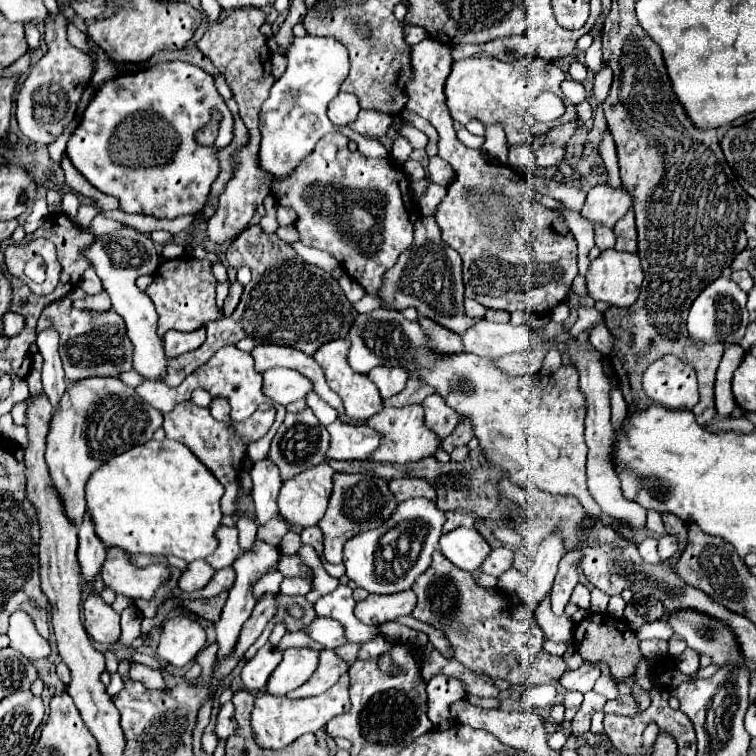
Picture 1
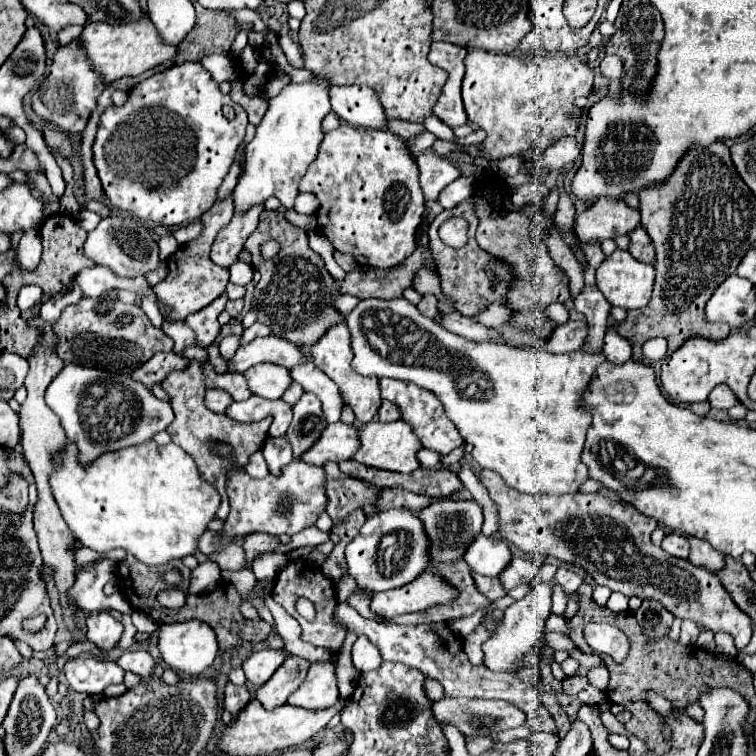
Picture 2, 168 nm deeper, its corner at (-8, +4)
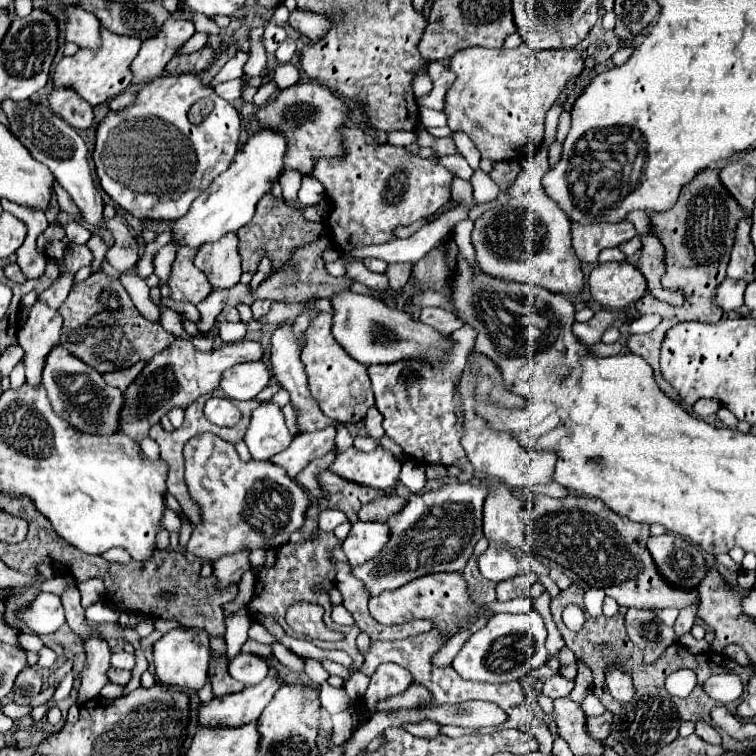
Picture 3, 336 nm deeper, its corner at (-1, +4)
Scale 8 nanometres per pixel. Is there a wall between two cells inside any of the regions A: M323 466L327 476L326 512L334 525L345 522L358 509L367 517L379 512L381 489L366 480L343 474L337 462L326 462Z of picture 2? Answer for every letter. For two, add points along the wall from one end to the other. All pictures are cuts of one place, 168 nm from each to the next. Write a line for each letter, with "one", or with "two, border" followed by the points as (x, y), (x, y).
A: one

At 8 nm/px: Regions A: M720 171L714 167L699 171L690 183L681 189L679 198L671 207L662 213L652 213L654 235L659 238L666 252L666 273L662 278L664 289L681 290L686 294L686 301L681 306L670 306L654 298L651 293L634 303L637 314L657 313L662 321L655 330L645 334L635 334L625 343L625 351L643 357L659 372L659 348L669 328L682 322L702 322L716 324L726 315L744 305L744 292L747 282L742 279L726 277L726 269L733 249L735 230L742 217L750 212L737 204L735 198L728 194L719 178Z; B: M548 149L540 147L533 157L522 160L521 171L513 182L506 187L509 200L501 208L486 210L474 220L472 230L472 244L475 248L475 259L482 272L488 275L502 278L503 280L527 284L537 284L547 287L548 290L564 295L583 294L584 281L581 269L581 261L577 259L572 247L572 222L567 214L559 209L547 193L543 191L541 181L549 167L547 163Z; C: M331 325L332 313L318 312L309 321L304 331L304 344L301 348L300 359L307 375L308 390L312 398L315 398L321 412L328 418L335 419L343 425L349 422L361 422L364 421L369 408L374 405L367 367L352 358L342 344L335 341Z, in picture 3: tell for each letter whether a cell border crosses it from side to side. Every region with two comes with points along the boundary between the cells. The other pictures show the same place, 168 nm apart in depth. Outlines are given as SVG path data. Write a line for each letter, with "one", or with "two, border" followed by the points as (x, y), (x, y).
A: two, border (725, 276), (716, 287), (715, 302), (726, 314)
B: one
C: one

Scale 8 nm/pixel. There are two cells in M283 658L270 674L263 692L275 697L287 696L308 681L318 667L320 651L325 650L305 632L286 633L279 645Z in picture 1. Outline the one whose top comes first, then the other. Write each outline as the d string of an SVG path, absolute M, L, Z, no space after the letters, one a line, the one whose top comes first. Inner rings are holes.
M303 631L295 633L286 633L284 637L282 637L282 641L279 647L281 647L281 649L310 648L311 650L317 650L317 652L325 650L325 646L322 646L322 644L316 642Z
M310 648L283 649L283 658L270 674L263 692L275 697L287 696L308 681L318 667L320 652Z

